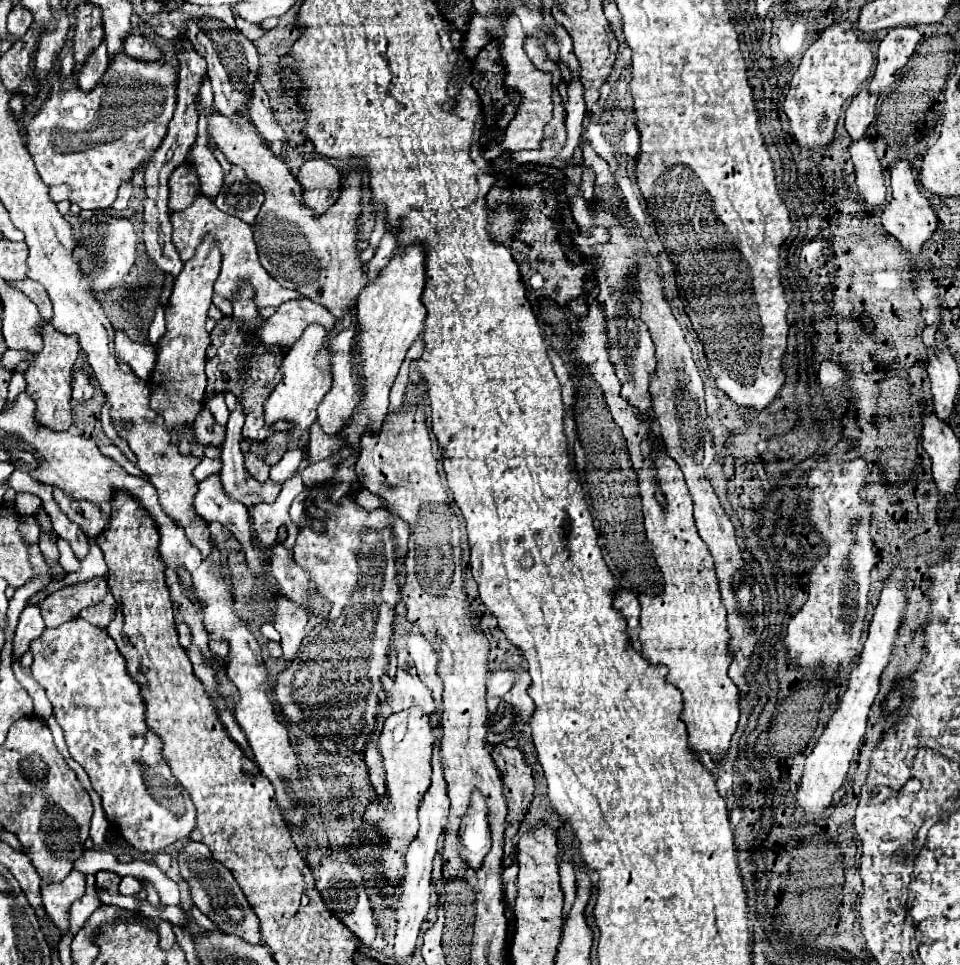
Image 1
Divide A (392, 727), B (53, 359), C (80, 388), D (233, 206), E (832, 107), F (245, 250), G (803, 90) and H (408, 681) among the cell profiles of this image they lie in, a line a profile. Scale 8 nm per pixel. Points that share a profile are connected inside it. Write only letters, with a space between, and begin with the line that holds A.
A
B
C
D
E G
F
H

